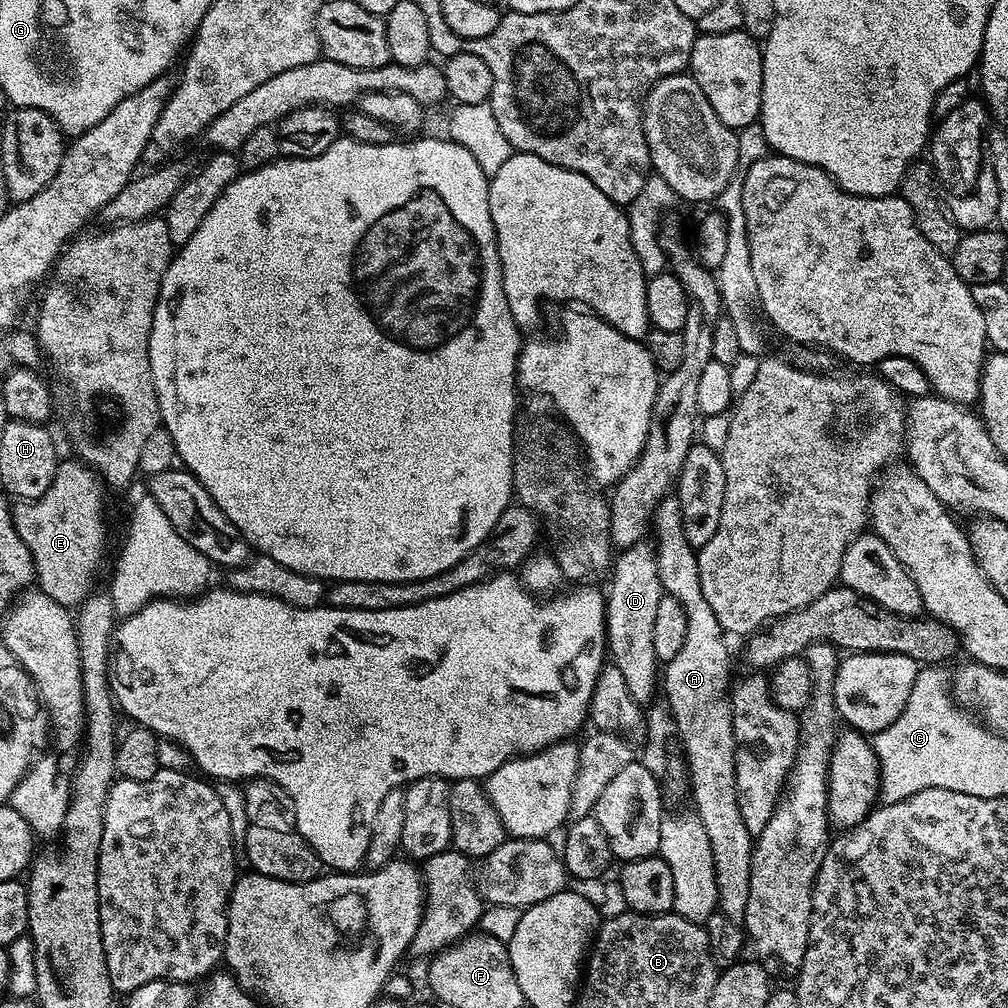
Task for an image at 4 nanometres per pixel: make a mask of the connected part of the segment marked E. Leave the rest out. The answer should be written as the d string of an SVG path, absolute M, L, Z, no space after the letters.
M79 458L61 459L56 466L54 482L50 482L50 490L37 500L25 500L17 503L12 510L12 521L18 530L18 538L26 542L26 550L30 550L30 558L36 571L35 583L39 591L46 593L54 602L66 609L76 610L93 595L92 583L104 564L104 551L108 548L108 532L104 529L104 508L100 505L100 488L102 481L95 470Z

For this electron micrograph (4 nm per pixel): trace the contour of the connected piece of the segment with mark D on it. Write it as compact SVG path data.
M647 539L639 540L623 549L611 562L612 581L606 587L604 605L604 629L606 631L606 652L610 663L618 666L626 687L634 702L642 706L658 696L658 661L654 654L654 621L658 602L666 595L658 578L656 549Z

